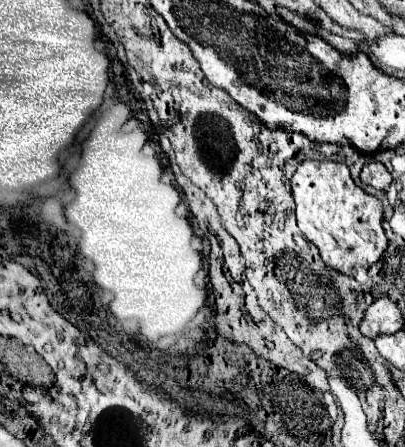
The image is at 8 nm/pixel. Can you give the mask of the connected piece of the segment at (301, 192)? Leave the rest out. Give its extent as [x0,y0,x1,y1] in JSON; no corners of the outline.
[292,160,388,276]

